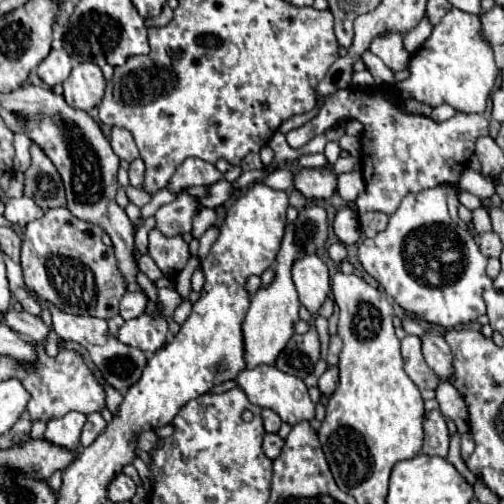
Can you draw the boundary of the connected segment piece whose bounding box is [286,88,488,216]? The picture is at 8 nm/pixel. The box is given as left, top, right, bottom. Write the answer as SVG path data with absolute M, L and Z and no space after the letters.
M346 88L328 96L318 116L304 126L290 130L286 140L290 148L302 148L314 136L324 134L332 126L352 118L364 126L362 174L366 182L364 192L356 198L354 204L362 212L384 212L388 216L396 212L400 200L408 192L420 192L440 184L458 184L460 172L466 168L468 158L474 154L478 136L488 136L488 120L482 114L456 112L454 118L436 122L428 116L402 112L392 88L370 88L366 92Z

